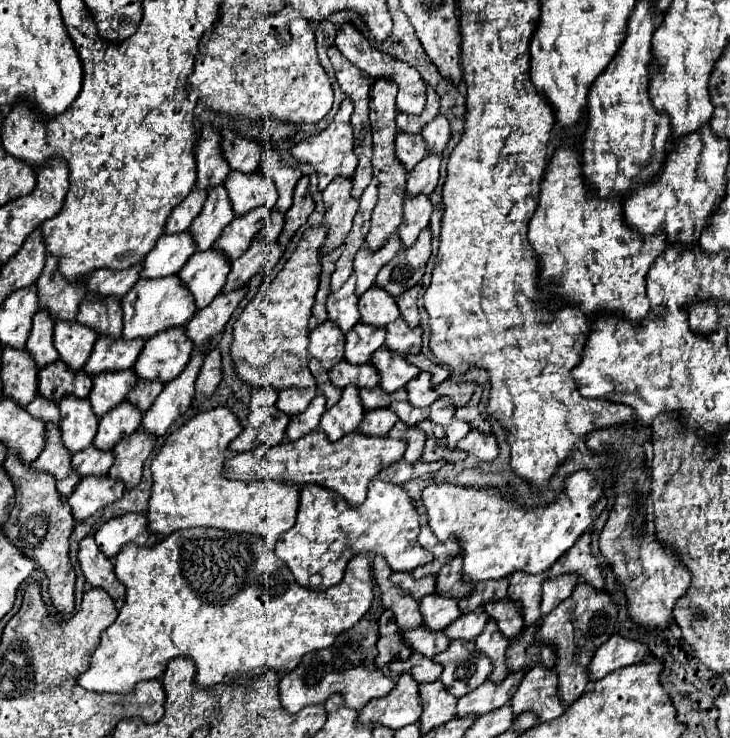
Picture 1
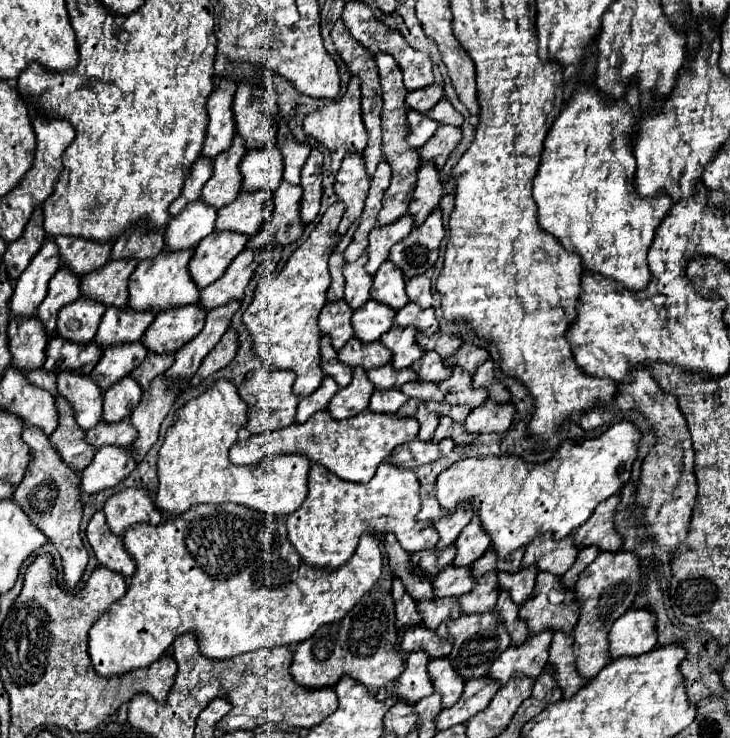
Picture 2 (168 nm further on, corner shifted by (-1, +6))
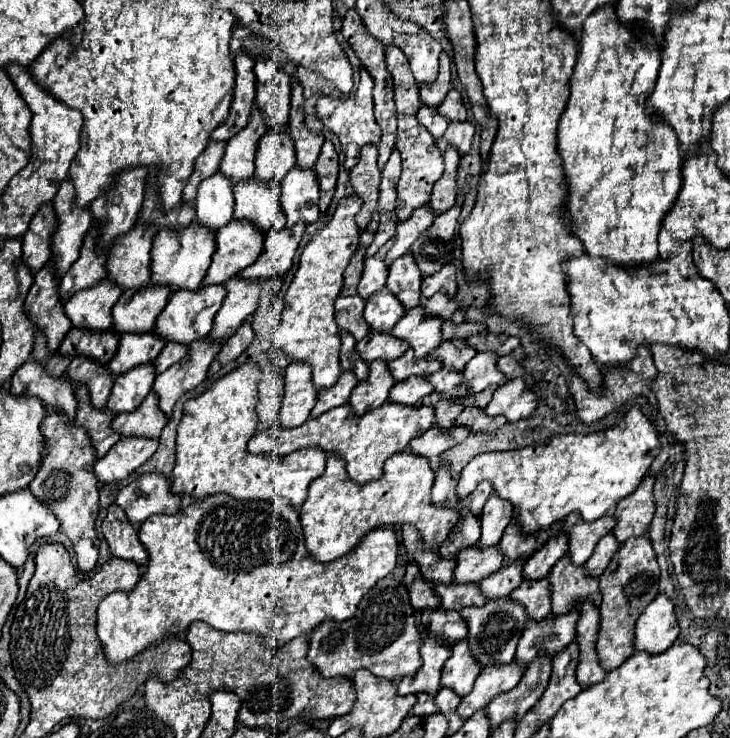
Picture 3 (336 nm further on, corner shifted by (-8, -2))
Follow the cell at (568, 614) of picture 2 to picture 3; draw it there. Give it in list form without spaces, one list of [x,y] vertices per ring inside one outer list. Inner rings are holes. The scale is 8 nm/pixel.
[[[568,553],[552,567],[548,579],[552,583],[552,611],[556,615],[570,611],[578,601],[592,599],[596,605],[602,601],[598,579],[592,579],[586,567],[572,565]]]

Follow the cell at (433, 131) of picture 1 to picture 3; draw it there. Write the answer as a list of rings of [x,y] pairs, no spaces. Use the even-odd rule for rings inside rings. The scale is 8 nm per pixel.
[[[450,89],[448,99],[444,103],[440,103],[438,113],[444,115],[446,119],[450,119],[450,121],[454,121],[454,119],[464,121],[466,119],[466,107],[462,103],[462,95],[456,89]]]

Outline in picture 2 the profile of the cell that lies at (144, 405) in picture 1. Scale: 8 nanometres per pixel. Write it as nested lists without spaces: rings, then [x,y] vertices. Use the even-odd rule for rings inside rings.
[[[149,353],[147,359],[137,367],[133,369],[131,373],[131,379],[135,379],[143,391],[149,389],[149,383],[157,377],[157,375],[163,375],[171,365],[173,365],[173,355],[153,355]]]

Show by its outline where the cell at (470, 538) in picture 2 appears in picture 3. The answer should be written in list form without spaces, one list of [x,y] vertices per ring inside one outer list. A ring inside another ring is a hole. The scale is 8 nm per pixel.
[[[492,493],[480,515],[482,537],[478,543],[484,547],[494,547],[500,541],[506,525],[512,521],[512,515],[514,515],[512,503],[506,499],[500,499],[496,493]]]

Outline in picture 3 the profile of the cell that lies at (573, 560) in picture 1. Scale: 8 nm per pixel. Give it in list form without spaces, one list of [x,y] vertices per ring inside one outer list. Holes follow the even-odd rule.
[[[646,475],[644,483],[636,489],[636,493],[628,495],[628,499],[622,499],[616,505],[614,517],[618,519],[618,525],[612,529],[614,537],[624,543],[628,537],[636,537],[648,531],[648,525],[654,517],[654,475]]]

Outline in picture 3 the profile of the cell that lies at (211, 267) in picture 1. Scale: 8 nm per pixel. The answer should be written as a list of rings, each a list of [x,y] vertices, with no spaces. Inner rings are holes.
[[[226,223],[216,233],[216,253],[202,285],[218,285],[252,265],[264,247],[264,235],[252,223]]]

